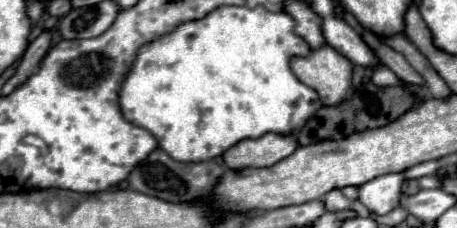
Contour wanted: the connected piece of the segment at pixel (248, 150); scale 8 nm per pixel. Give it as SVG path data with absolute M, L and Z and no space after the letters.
M264 134L256 140L242 140L234 144L222 154L222 160L230 170L274 166L276 162L290 156L296 146L296 136Z

